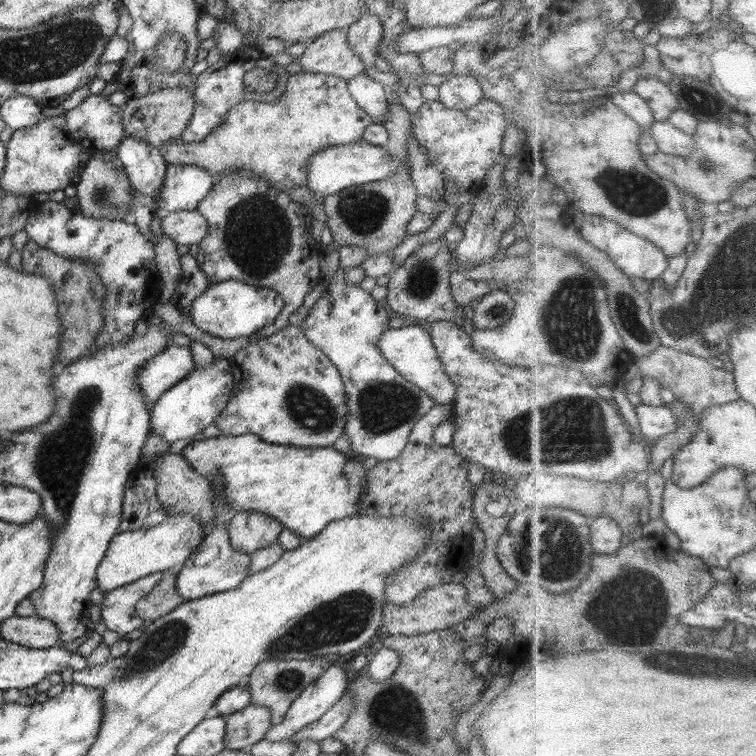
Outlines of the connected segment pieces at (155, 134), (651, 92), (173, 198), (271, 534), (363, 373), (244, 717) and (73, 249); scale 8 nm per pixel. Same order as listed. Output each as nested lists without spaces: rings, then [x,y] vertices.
[[[188,87],[165,88],[135,99],[128,98],[122,106],[125,134],[158,148],[169,140],[180,139],[194,114],[196,103],[195,94]]]
[[[642,76],[635,86],[635,91],[652,105],[658,121],[670,121],[671,116],[681,108],[680,98],[660,76]]]
[[[167,165],[163,187],[159,192],[157,208],[154,213],[163,217],[176,210],[196,210],[198,203],[214,186],[212,175],[196,165]]]
[[[251,511],[232,514],[228,523],[232,548],[250,555],[274,544],[284,528],[271,516]]]
[[[339,268],[336,271],[327,290],[309,309],[309,313],[300,327],[306,338],[313,342],[339,371],[346,392],[348,414],[344,434],[350,439],[350,448],[360,456],[376,458],[380,462],[394,460],[407,446],[412,428],[436,403],[416,385],[405,380],[380,354],[377,342],[380,335],[389,329],[391,311],[385,303],[374,300],[370,293],[364,291],[359,284],[348,285],[344,280],[346,271],[346,268]]]
[[[252,704],[223,717],[225,719],[223,743],[226,749],[246,750],[260,742],[265,732],[272,726],[270,709]]]
[[[48,199],[44,203],[35,204],[34,211],[24,224],[29,240],[40,245],[42,248],[49,248],[58,256],[64,258],[77,258],[77,260],[89,260],[95,271],[99,274],[106,294],[103,300],[101,313],[103,325],[99,335],[95,338],[94,346],[90,353],[96,352],[109,344],[126,344],[134,335],[134,328],[138,320],[146,319],[154,313],[154,307],[159,302],[159,272],[155,263],[154,243],[140,233],[140,229],[134,221],[120,218],[92,218],[86,217],[79,211],[79,207],[68,208],[63,202],[56,202]]]

